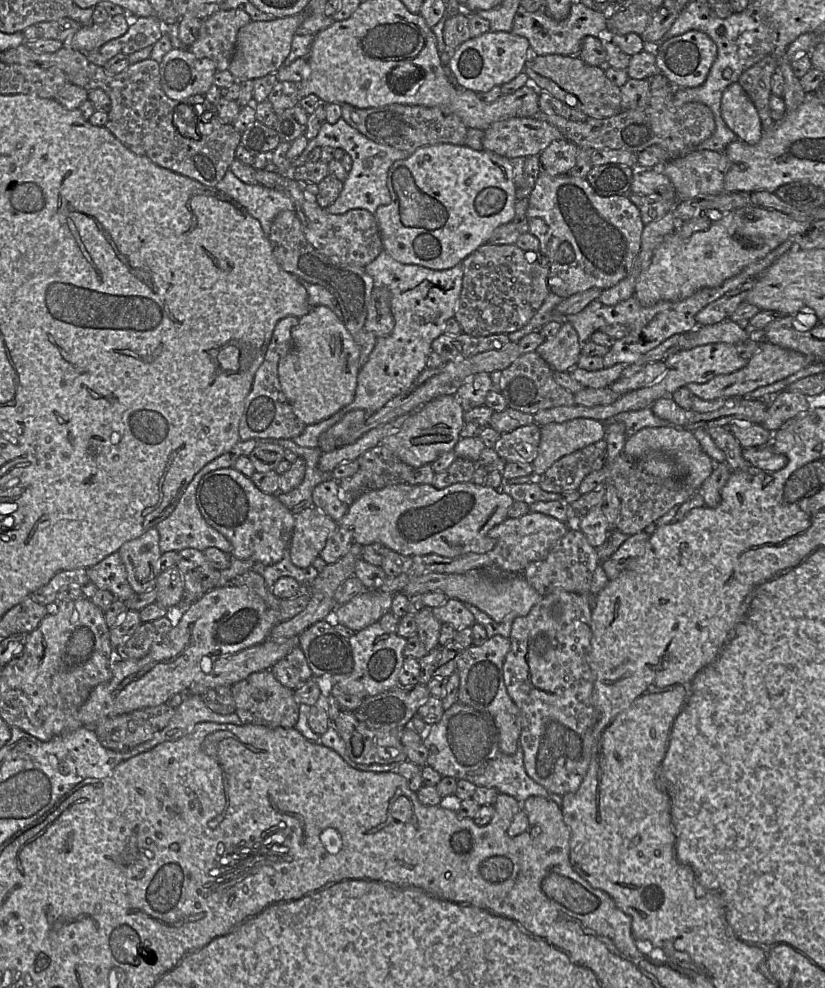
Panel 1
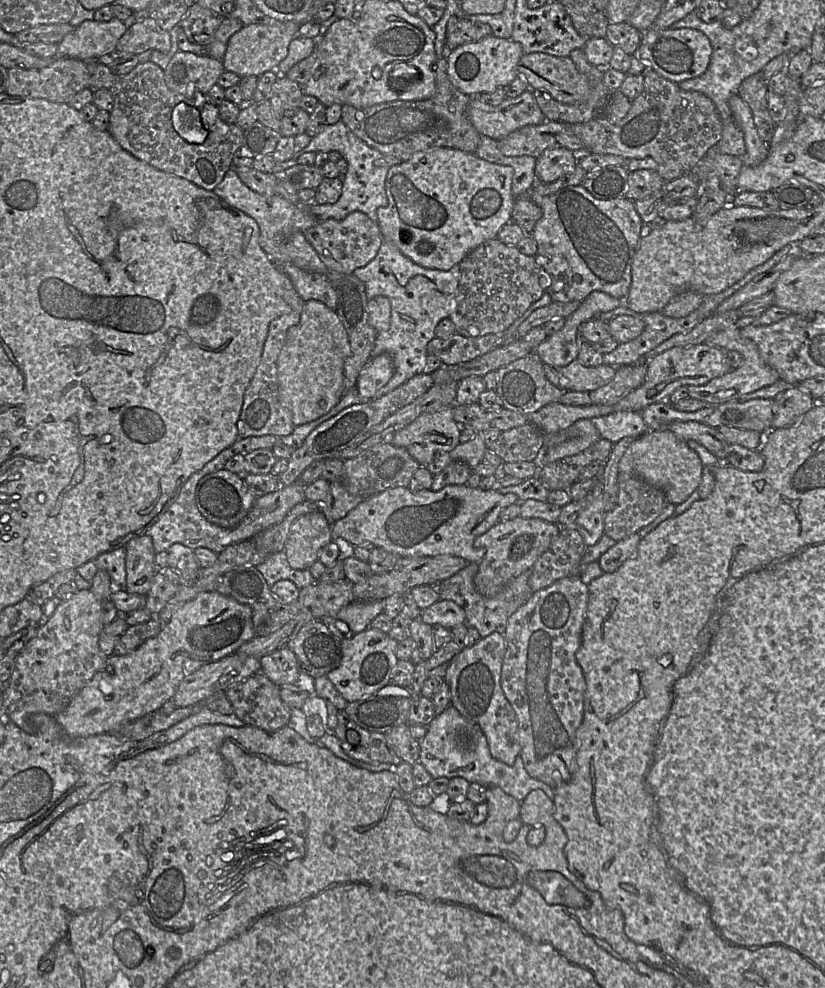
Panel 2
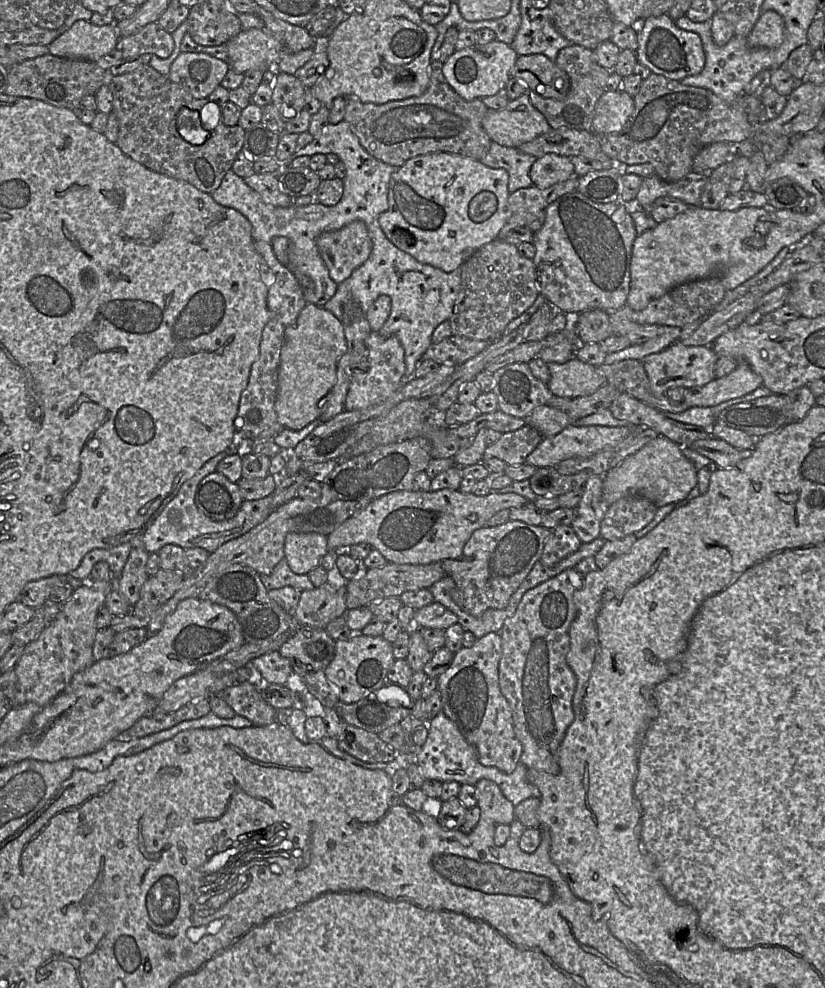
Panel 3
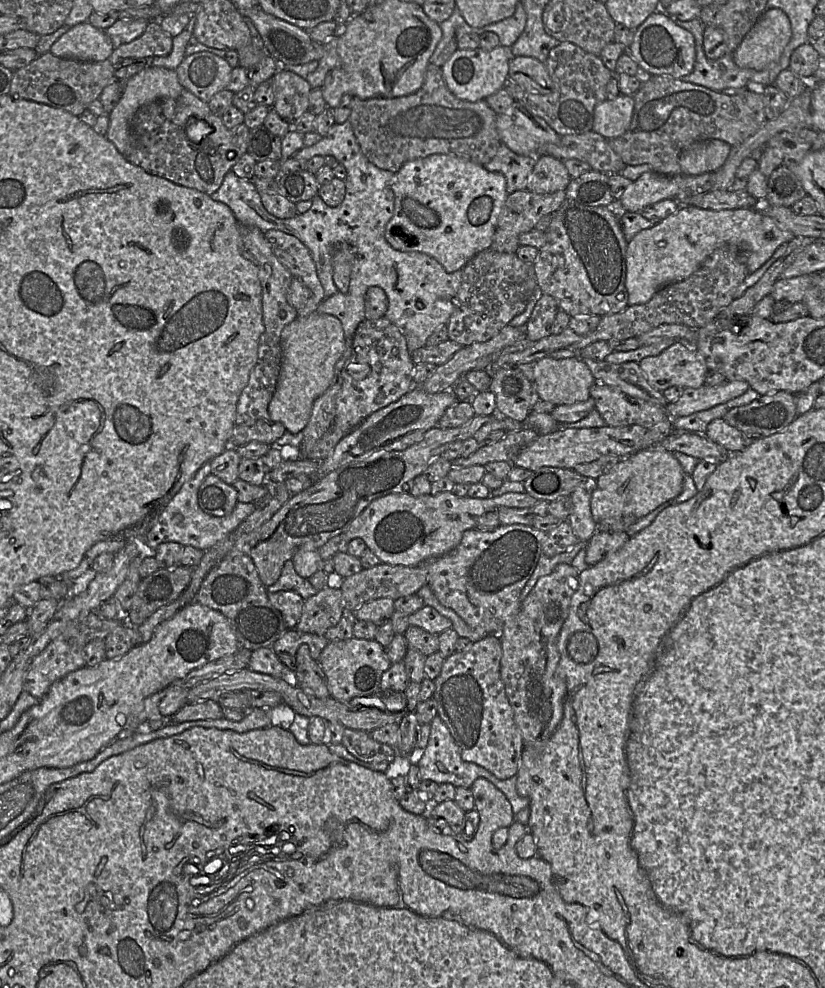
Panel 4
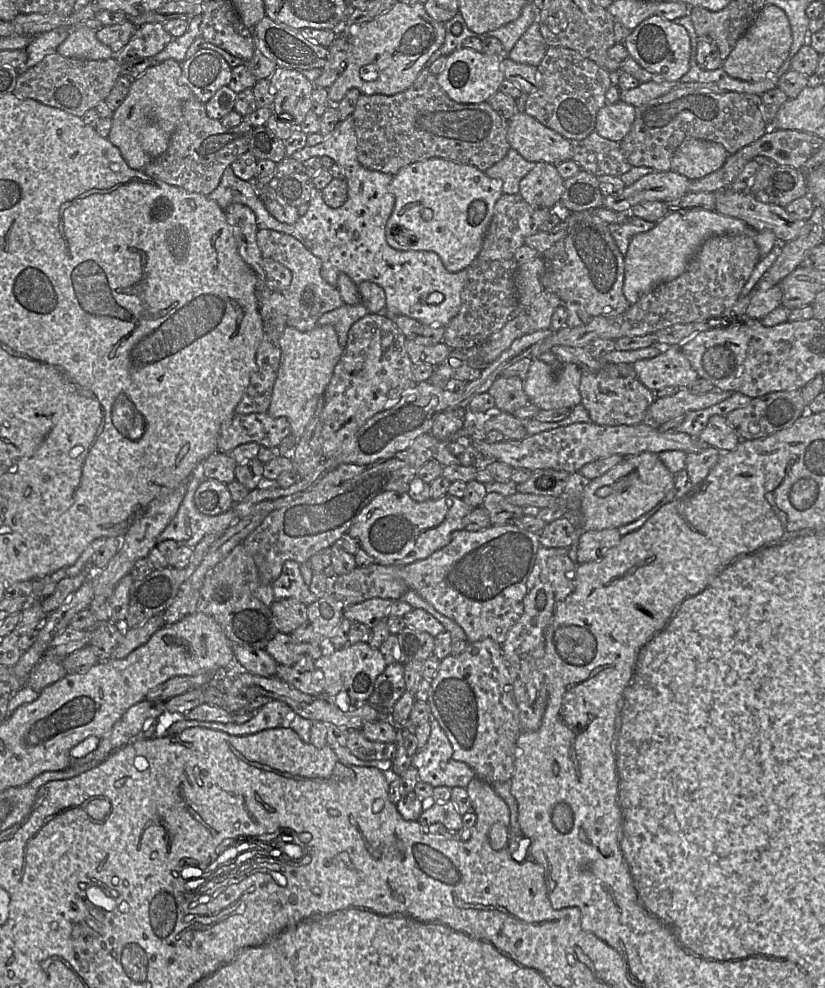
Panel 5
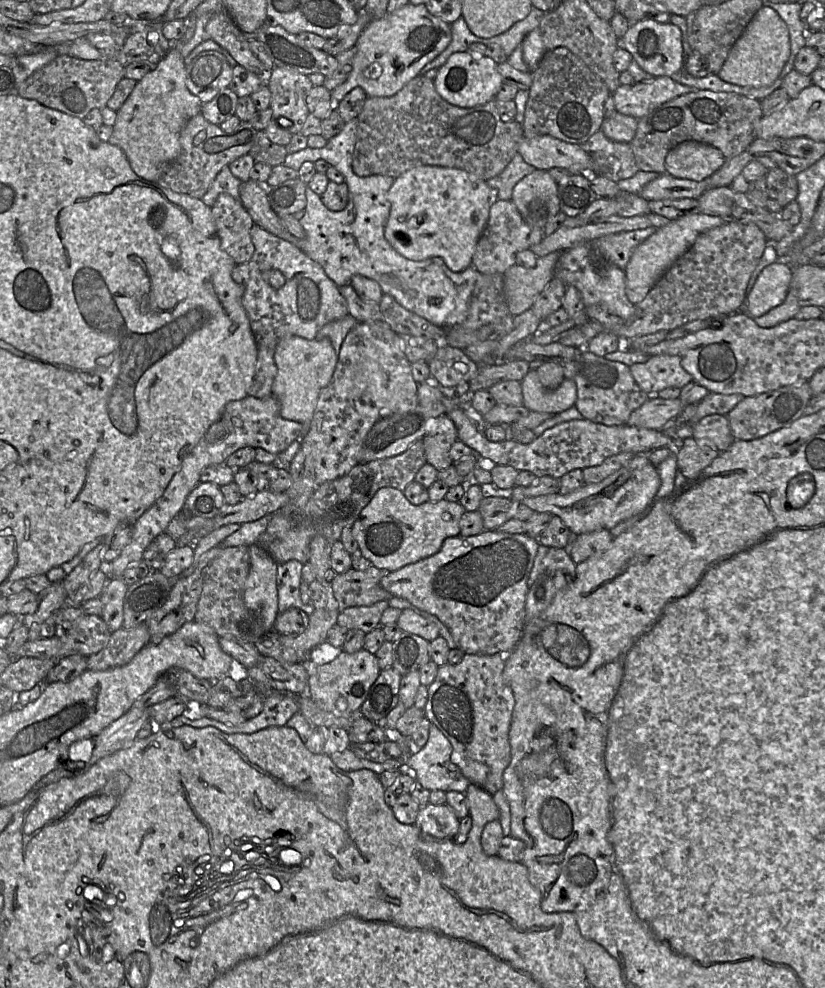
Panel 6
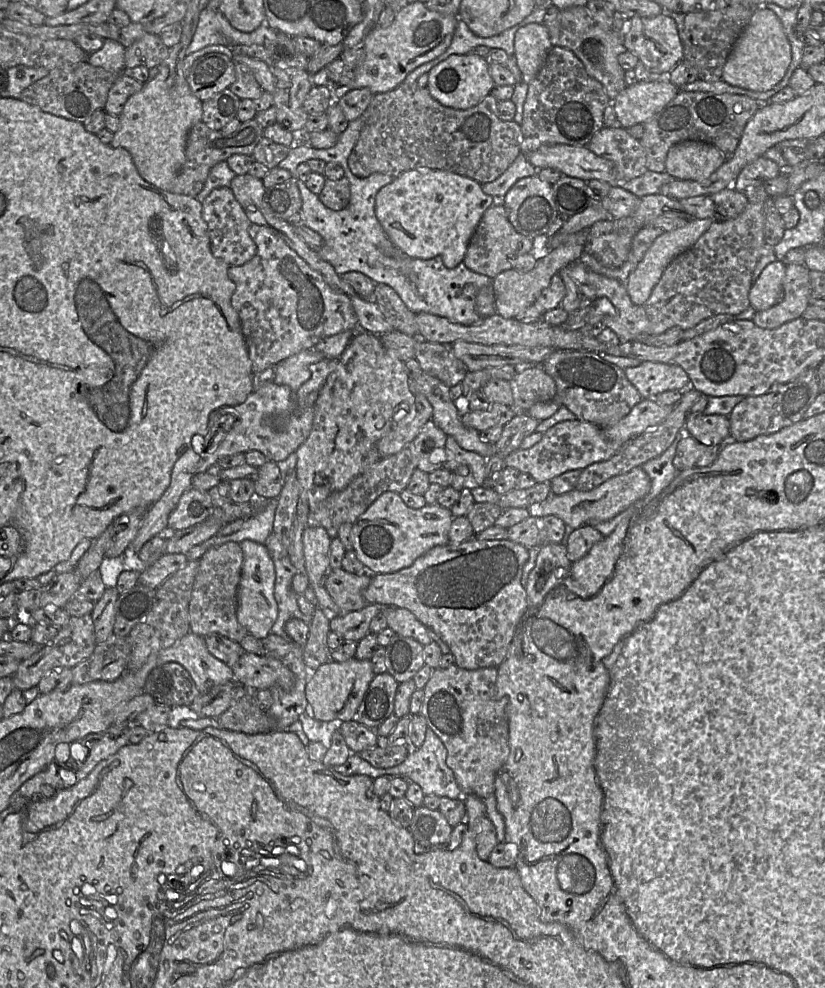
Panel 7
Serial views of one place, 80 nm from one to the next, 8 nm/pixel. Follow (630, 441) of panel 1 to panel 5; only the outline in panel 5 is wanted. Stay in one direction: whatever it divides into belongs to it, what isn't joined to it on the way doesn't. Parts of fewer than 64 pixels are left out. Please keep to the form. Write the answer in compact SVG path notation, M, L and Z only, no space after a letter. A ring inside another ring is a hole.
M644 452L625 459L599 478L591 480L580 497L580 532L619 528L649 512L674 488L674 475L658 454Z

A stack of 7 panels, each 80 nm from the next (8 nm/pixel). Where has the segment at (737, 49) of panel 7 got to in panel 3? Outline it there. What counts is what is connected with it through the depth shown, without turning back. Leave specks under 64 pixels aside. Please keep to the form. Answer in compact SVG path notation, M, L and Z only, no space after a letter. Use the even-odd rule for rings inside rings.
M766 11L761 14L747 37L750 47L777 48L785 36L785 23L780 14Z

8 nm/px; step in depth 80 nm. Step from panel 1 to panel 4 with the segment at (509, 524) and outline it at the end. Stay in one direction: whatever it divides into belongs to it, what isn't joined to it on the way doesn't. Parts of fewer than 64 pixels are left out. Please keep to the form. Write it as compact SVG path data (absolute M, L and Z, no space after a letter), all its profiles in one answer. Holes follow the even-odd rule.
M523 524L499 525L493 531L469 529L463 533L458 546L449 553L417 566L426 567L427 586L441 605L452 609L465 623L482 635L499 635L505 622L520 610L521 591L532 575L547 533Z

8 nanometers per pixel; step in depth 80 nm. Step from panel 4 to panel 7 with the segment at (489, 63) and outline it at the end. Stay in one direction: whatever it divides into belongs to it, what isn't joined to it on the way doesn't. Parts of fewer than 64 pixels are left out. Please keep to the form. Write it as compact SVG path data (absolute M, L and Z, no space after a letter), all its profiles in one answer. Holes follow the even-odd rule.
M452 54L428 72L426 88L443 106L465 110L480 103L490 94L495 83L489 74L488 59L473 54Z

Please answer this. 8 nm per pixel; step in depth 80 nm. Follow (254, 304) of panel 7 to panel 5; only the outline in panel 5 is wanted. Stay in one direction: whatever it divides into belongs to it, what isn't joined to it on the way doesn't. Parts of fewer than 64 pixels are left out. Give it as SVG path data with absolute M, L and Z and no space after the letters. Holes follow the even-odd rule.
M259 229L256 236L263 257L284 265L292 273L290 285L281 292L273 292L257 280L255 295L263 322L276 316L284 316L286 326L308 332L317 326L317 321L321 315L344 304L339 290L322 278L321 260L313 255L299 240L271 229Z

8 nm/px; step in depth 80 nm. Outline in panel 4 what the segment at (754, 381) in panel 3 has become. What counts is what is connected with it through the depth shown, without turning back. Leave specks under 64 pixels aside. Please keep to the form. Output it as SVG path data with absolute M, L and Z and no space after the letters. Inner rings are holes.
M725 381L718 386L684 388L681 397L676 402L668 403L665 411L670 419L688 416L726 403L743 395L749 388L746 381Z

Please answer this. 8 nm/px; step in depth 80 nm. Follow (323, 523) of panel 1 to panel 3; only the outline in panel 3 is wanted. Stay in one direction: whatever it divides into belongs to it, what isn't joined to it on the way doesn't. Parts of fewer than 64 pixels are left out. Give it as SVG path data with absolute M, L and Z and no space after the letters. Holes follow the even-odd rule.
M290 532L286 535L284 558L295 574L308 574L320 565L327 552L327 536L325 535L315 532Z

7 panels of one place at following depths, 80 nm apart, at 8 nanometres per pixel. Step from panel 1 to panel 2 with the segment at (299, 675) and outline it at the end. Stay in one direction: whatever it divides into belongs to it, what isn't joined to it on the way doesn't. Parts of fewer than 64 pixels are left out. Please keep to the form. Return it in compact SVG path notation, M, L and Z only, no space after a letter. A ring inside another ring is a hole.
M285 645L260 658L260 672L277 686L296 684L300 675L296 655Z

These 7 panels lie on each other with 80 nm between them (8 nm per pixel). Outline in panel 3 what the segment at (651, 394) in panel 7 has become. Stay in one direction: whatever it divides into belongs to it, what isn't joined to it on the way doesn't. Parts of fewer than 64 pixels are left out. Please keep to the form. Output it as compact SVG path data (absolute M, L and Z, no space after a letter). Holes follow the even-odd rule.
M675 342L664 350L646 356L642 362L647 373L652 394L656 397L666 395L666 391L675 387L702 387L715 379L715 365L719 356L711 346L686 346Z

